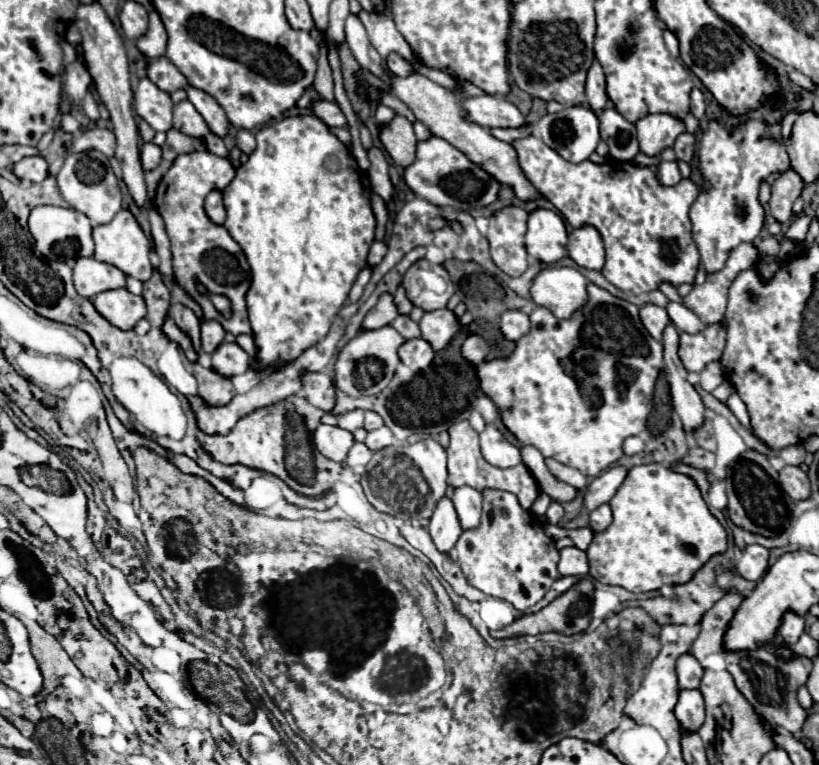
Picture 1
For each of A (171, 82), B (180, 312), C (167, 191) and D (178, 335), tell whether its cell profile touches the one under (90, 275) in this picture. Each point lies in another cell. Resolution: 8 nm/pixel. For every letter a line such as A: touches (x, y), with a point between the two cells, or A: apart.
A: apart
B: apart
C: apart
D: apart

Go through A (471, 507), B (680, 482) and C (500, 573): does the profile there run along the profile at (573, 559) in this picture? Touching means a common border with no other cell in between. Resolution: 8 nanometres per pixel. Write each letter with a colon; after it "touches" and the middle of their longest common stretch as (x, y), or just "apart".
A: apart
B: touches (589, 563)
C: touches (557, 563)

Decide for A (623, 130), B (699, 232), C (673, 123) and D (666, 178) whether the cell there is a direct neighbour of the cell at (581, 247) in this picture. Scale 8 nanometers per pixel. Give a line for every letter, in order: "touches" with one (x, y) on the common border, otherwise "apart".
A: apart
B: apart
C: apart
D: apart

